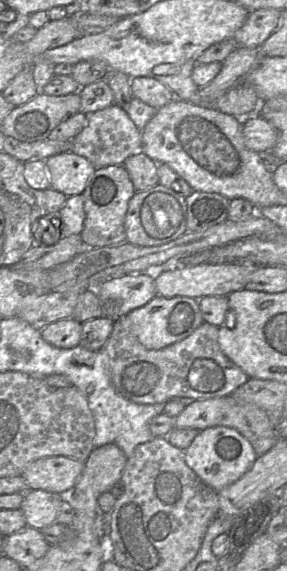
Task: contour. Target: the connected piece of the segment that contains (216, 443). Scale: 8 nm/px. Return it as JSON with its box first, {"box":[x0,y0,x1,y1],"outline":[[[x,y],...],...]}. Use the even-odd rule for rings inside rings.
{"box":[184,426,258,492],"outline":[[[226,426],[199,431],[184,454],[186,465],[217,492],[240,479],[258,458],[250,442],[235,429]]]}

